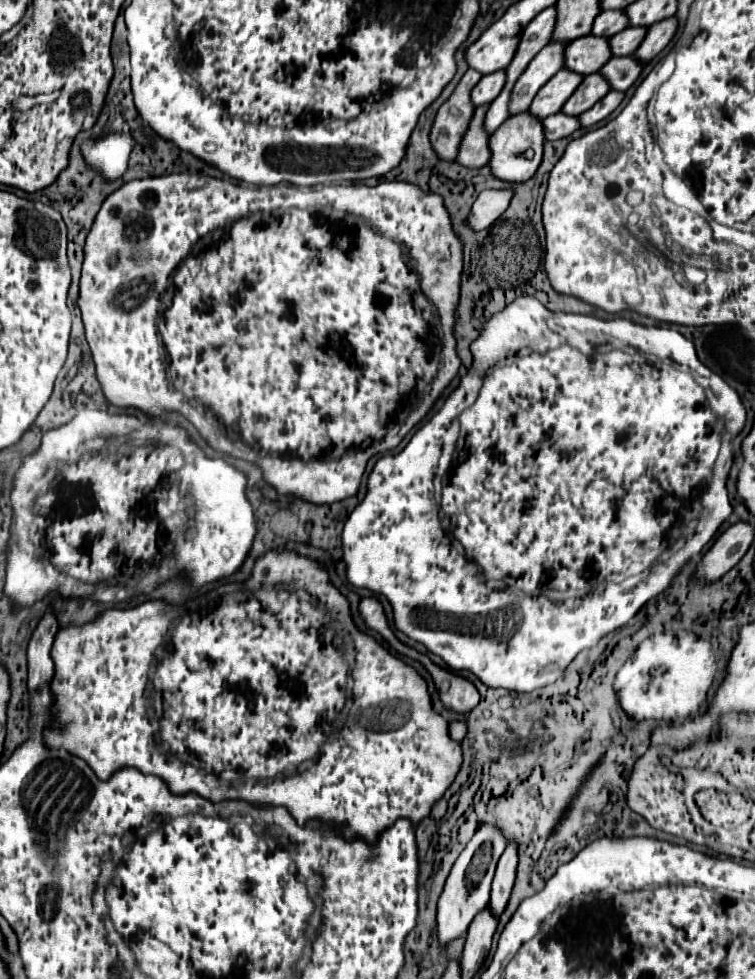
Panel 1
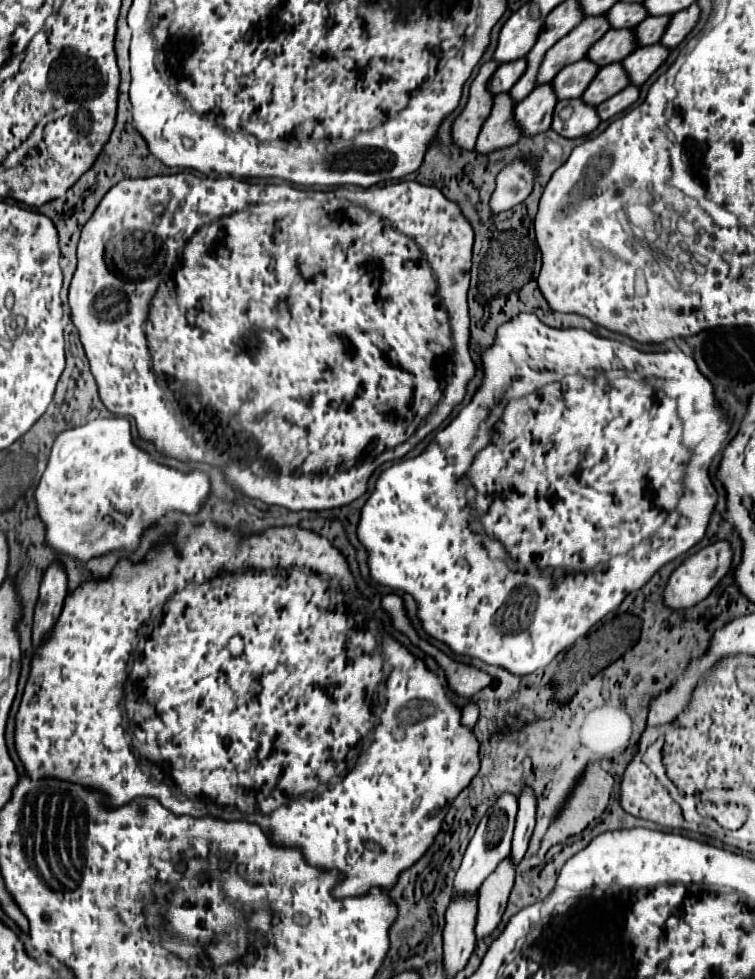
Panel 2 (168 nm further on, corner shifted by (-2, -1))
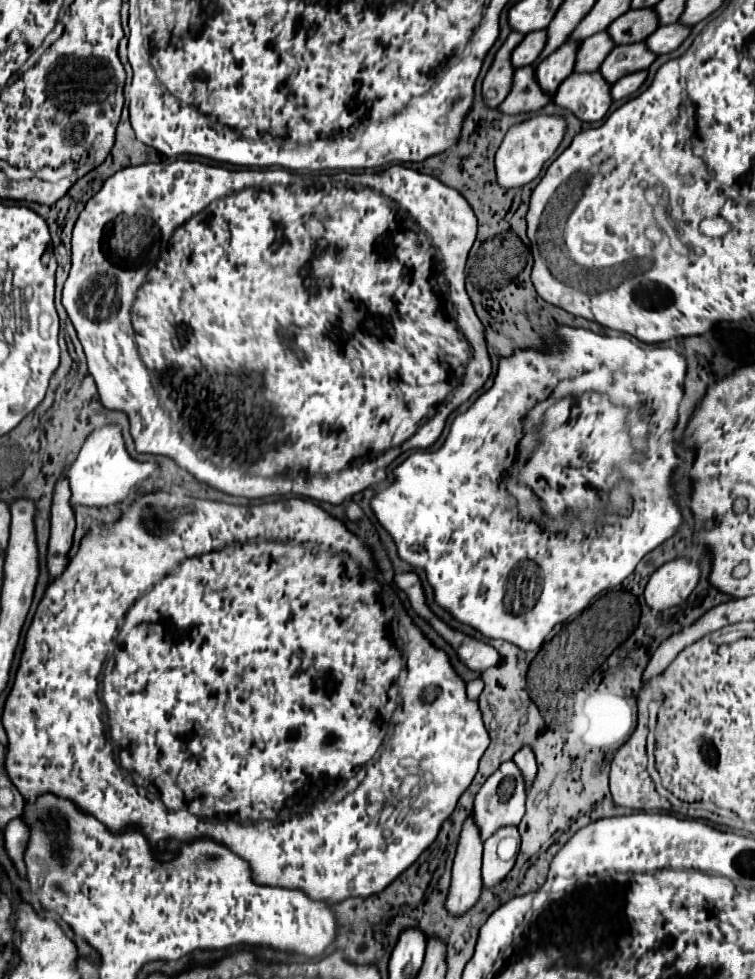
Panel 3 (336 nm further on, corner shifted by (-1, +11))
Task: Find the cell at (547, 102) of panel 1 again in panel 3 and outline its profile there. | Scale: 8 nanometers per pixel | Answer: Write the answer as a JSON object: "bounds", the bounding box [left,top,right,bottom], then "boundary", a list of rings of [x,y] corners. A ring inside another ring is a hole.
{"bounds":[576,30,614,72],"boundary":[[[606,30],[602,34],[594,34],[586,38],[580,48],[578,48],[578,58],[576,58],[576,72],[594,72],[598,66],[604,62],[606,54],[614,48],[614,42],[610,42],[610,36]]]}

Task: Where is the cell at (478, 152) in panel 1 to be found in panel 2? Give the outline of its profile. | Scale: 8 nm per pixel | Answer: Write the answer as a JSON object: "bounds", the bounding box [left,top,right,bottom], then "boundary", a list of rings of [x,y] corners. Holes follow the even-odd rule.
{"bounds":[475,94,521,154],"boundary":[[[497,94],[493,98],[491,114],[479,132],[475,150],[489,154],[515,144],[521,134],[515,128],[515,122],[511,116],[513,116],[513,102],[509,94]]]}

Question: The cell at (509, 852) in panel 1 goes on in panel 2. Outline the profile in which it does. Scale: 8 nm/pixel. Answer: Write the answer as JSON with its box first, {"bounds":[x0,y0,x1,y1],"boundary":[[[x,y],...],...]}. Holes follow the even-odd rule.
{"bounds":[511,790,535,864],"boundary":[[[523,790],[519,798],[519,812],[517,812],[517,824],[513,832],[513,844],[511,844],[511,860],[519,864],[527,852],[527,844],[531,840],[535,828],[535,796],[531,790]]]}

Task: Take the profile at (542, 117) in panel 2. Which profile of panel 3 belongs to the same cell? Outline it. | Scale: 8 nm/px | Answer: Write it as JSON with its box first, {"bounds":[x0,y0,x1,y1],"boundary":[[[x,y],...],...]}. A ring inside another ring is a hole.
{"bounds":[536,40,580,94],"boundary":[[[566,40],[558,50],[554,50],[548,58],[544,58],[536,68],[536,80],[546,90],[546,94],[554,94],[558,86],[574,72],[576,50],[580,42]]]}

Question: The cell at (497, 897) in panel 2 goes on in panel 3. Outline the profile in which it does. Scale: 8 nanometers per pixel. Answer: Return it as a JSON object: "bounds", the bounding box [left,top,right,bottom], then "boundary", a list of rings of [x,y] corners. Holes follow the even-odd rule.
{"bounds":[482,826,518,886],"boundary":[[[502,826],[502,830],[494,832],[486,842],[484,842],[484,862],[482,862],[482,880],[484,884],[496,886],[498,882],[502,882],[506,878],[506,874],[512,870],[514,866],[514,858],[510,860],[502,860],[498,856],[498,844],[500,840],[508,838],[508,836],[518,836],[516,826]]]}

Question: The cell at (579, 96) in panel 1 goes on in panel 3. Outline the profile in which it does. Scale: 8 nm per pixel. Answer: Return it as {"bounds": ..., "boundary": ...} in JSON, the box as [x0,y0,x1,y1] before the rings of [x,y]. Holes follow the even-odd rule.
{"bounds":[600,42,656,84],"boundary":[[[646,42],[616,46],[600,66],[600,72],[610,84],[614,84],[616,80],[620,80],[630,72],[646,70],[654,60],[656,60],[656,54],[648,50]]]}

